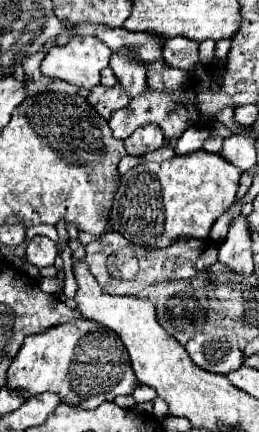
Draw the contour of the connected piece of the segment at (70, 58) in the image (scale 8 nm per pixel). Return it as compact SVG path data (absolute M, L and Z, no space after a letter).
M74 36L66 46L52 46L50 52L44 56L40 70L48 78L60 78L78 88L90 90L92 86L100 84L100 72L102 68L108 66L110 56L112 56L112 50L96 36Z

